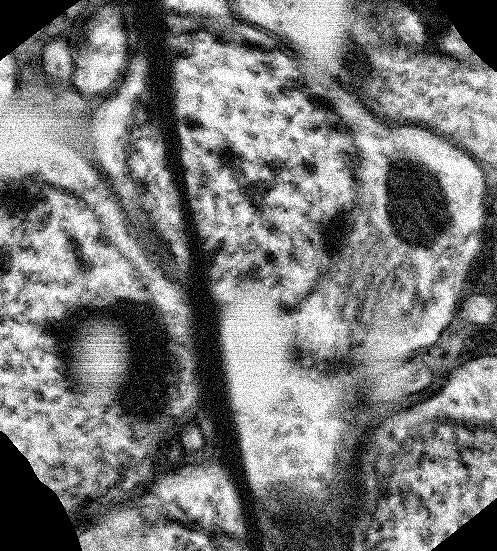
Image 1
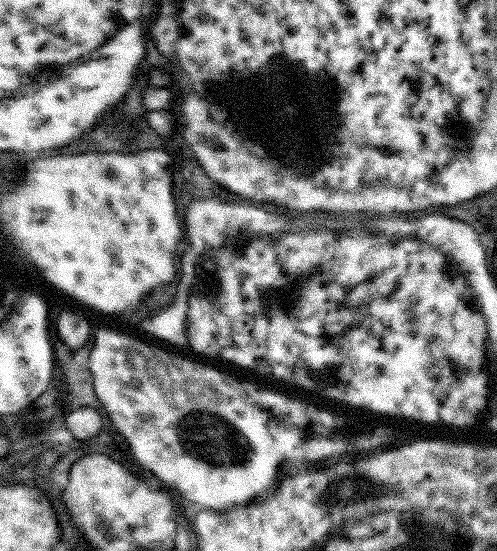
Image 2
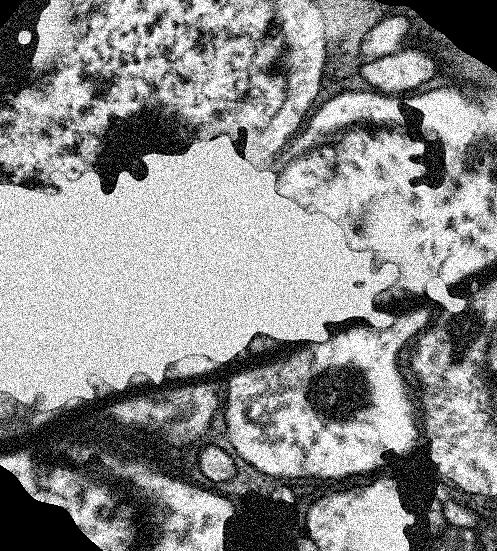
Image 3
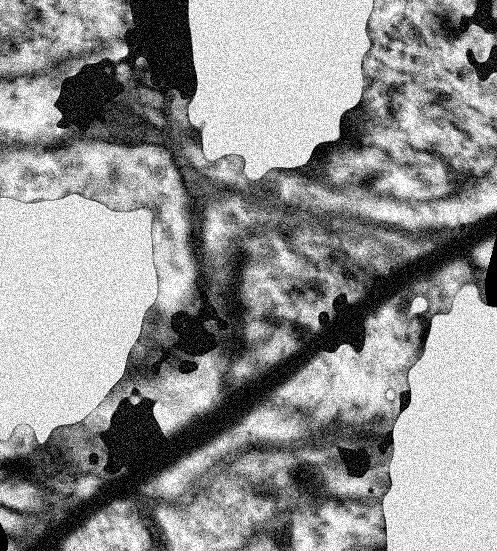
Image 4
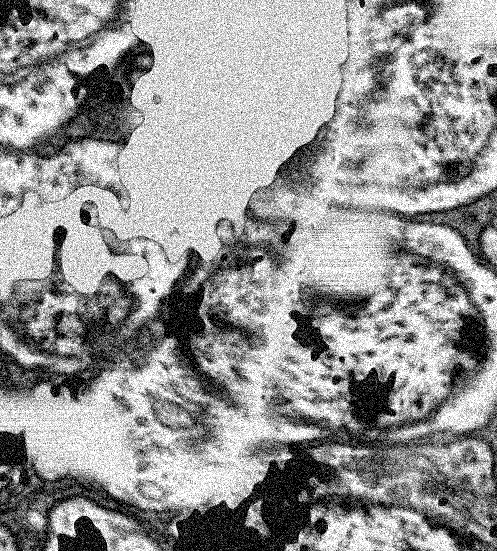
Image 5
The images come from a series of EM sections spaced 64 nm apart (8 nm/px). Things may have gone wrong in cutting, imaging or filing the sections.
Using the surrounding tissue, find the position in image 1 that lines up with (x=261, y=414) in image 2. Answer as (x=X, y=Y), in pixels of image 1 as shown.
(x=358, y=176)

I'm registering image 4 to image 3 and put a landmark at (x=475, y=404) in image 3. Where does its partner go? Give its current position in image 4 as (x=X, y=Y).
(x=248, y=534)

